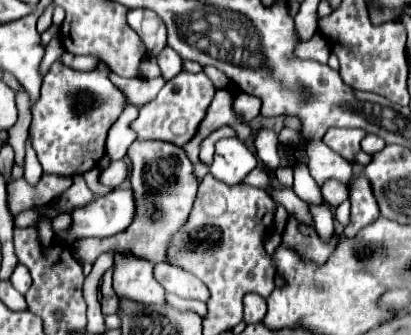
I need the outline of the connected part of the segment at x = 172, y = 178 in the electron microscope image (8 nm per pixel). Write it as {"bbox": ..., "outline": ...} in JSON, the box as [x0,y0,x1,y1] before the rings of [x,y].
{"bbox":[74,141,198,263],"outline":[[[134,141],[128,149],[128,157],[132,161],[130,183],[136,199],[136,217],[124,233],[108,239],[76,241],[74,253],[82,263],[94,263],[100,253],[110,249],[130,249],[136,257],[148,259],[152,263],[166,263],[166,247],[172,235],[184,225],[192,209],[198,191],[198,179],[192,175],[192,163],[186,159],[184,151],[178,145],[164,141]]]}

